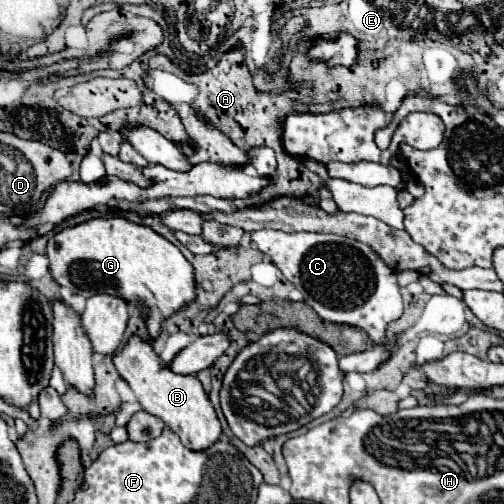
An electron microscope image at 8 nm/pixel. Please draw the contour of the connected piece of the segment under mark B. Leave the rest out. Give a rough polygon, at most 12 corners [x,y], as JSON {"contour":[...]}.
{"contour":[[132,335],[112,357],[142,409],[188,449],[222,427],[196,375]]}

